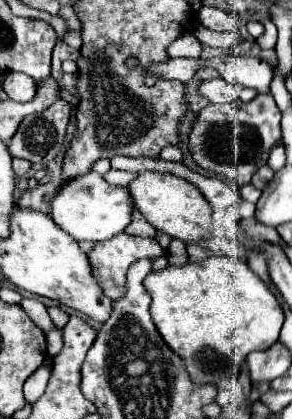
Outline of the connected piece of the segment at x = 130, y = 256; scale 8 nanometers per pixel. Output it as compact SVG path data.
M119 233L107 241L95 243L95 247L87 253L93 277L97 285L109 299L119 299L123 295L125 273L131 263L141 257L159 257L163 253L157 239L137 237Z

